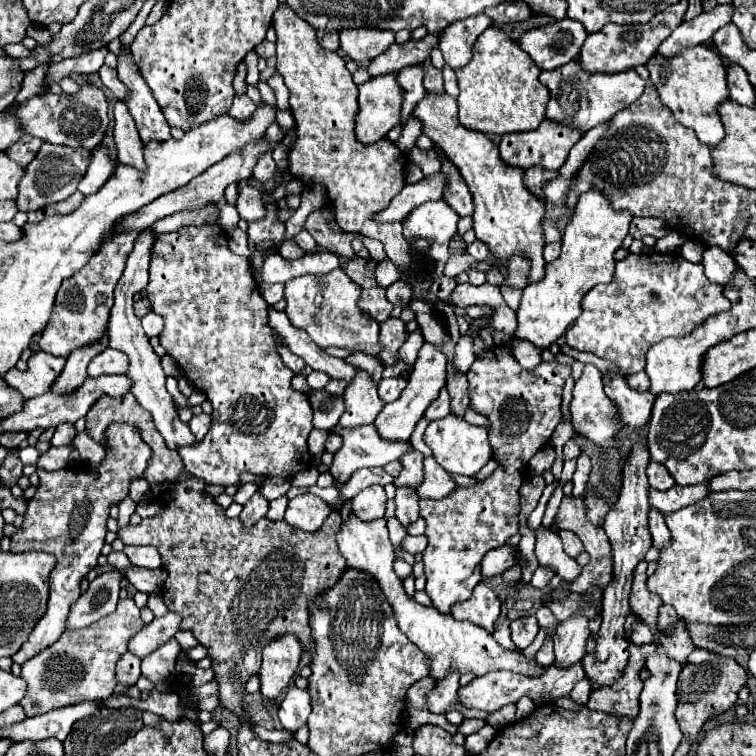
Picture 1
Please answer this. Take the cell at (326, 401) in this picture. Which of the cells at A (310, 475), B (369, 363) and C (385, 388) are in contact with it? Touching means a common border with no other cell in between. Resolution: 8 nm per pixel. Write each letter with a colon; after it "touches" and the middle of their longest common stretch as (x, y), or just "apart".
A: apart
B: apart
C: apart

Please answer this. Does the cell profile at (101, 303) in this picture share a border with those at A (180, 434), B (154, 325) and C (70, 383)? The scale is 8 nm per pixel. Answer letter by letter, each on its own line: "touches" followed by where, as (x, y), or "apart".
A: touches (119, 278)
B: apart
C: touches (87, 344)

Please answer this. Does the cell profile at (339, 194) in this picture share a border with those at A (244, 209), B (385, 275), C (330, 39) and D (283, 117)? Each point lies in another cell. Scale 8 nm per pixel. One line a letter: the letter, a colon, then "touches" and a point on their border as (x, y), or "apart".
A: apart
B: touches (394, 265)
C: touches (322, 46)
D: touches (292, 116)

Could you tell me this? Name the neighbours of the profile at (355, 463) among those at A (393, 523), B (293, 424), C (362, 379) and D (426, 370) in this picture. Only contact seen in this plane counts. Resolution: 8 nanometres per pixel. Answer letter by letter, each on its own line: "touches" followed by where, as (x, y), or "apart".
A: apart
B: apart
C: touches (354, 426)
D: touches (384, 439)

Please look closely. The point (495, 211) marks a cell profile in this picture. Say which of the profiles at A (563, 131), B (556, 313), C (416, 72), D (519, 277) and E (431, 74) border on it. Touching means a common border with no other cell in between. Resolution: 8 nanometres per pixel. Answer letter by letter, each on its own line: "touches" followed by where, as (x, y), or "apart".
A: touches (506, 161)
B: touches (540, 277)
C: touches (417, 102)
D: touches (528, 267)
E: touches (434, 92)

